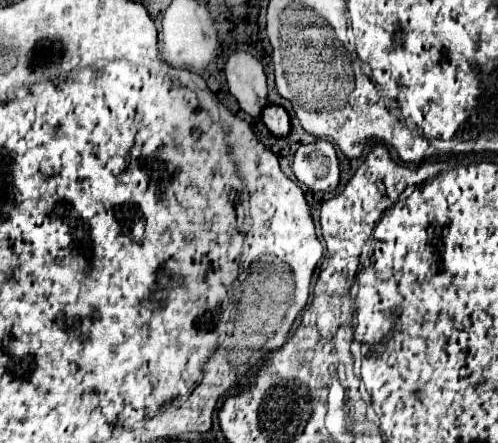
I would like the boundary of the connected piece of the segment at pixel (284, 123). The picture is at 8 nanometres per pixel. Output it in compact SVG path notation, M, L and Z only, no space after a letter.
M280 105L264 107L264 113L260 115L260 119L268 127L268 131L276 137L286 137L286 133L290 133L290 117L286 109Z

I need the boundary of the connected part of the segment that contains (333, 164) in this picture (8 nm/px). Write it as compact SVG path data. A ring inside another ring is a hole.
M324 139L298 147L292 169L296 179L312 191L334 191L338 187L340 167L336 149Z

